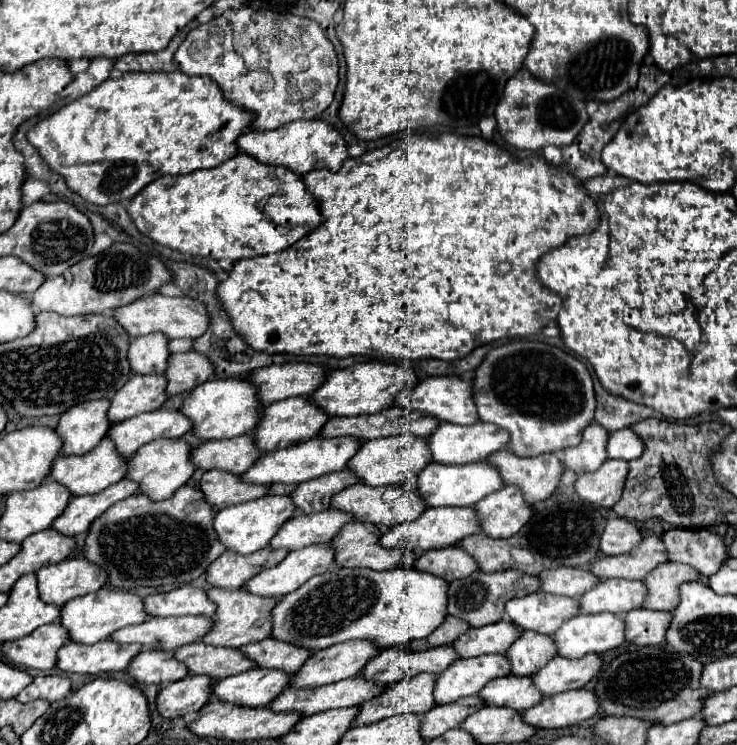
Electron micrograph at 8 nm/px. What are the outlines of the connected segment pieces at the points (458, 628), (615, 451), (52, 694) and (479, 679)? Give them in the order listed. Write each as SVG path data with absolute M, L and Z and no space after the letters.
M448 616L446 620L444 620L444 624L442 626L438 626L424 642L426 644L422 644L424 648L428 646L428 648L436 648L436 646L444 646L444 644L452 644L458 636L462 636L464 632L468 630L468 626L466 626L466 622L462 622L462 618L454 618L454 616Z
M630 428L618 430L618 434L610 434L608 440L608 458L622 458L622 460L634 460L642 456L642 440L638 434L632 434Z
M38 676L32 684L28 684L18 696L18 702L32 702L44 698L48 702L62 700L70 694L70 680L64 676Z
M504 654L460 658L438 674L434 698L436 704L450 704L458 698L478 694L494 678L510 674L510 660Z

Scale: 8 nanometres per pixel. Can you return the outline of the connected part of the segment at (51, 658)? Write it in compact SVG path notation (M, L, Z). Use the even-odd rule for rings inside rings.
M58 622L46 624L22 640L6 642L4 654L14 666L52 670L58 660L56 650L60 650L60 646L64 646L68 640L70 638L66 638L66 630L62 630Z

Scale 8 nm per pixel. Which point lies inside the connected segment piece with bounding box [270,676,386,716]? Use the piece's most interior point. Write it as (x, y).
(353, 692)

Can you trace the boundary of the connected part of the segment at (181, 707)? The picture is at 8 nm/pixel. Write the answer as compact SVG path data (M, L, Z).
M190 674L184 680L164 686L158 694L158 712L164 718L178 718L198 712L210 700L210 686L214 678Z

